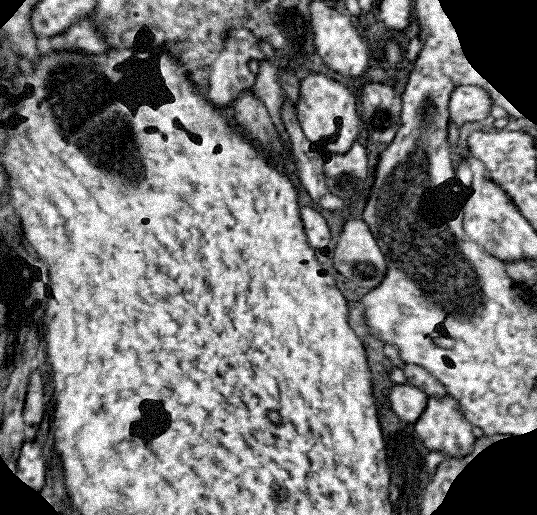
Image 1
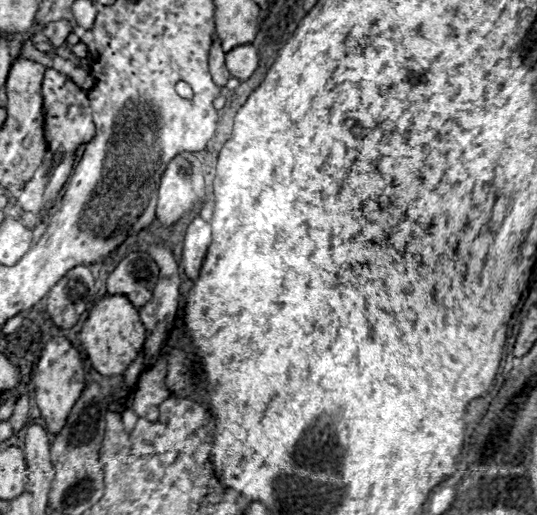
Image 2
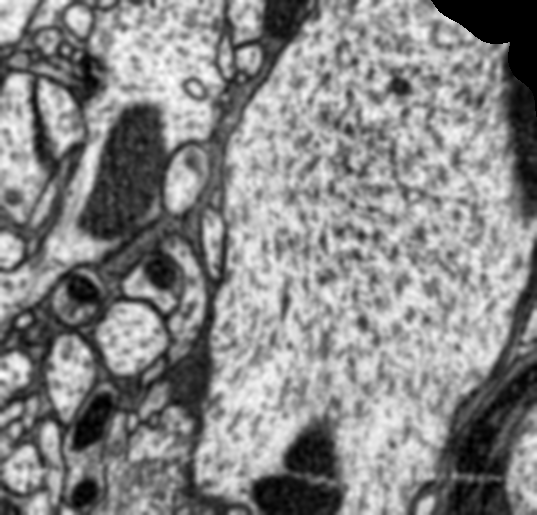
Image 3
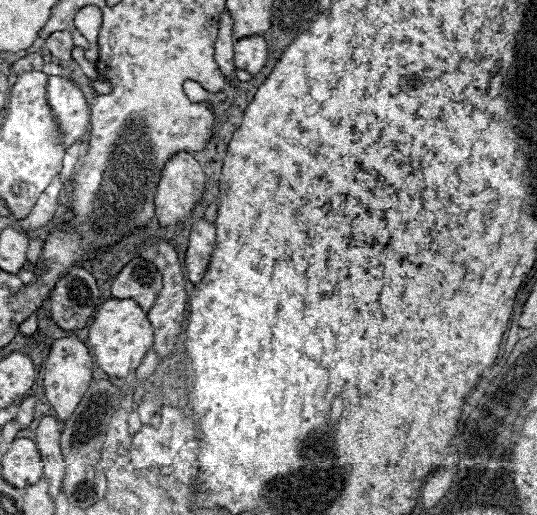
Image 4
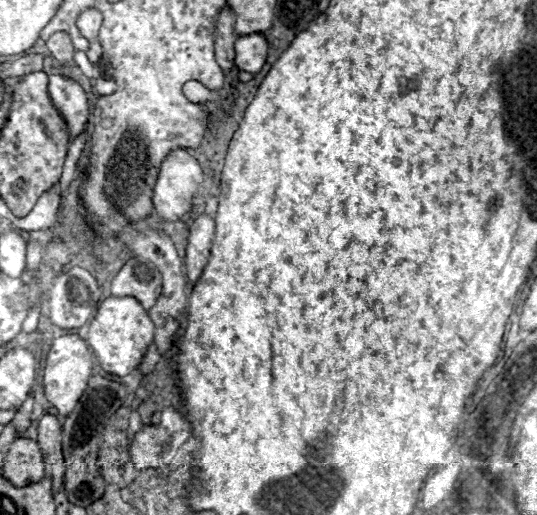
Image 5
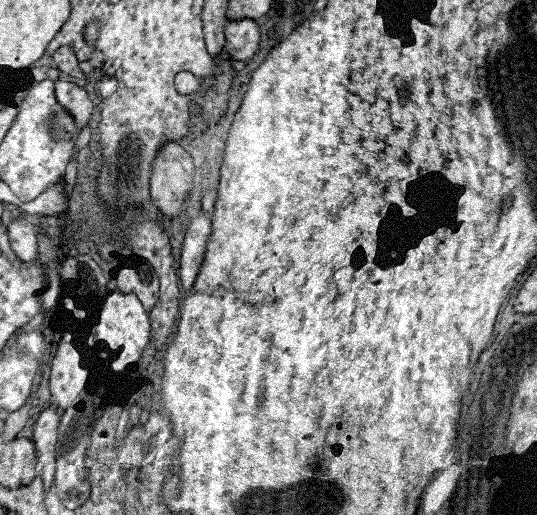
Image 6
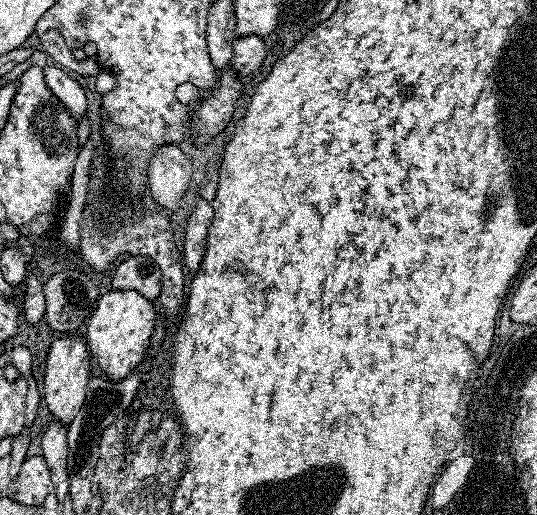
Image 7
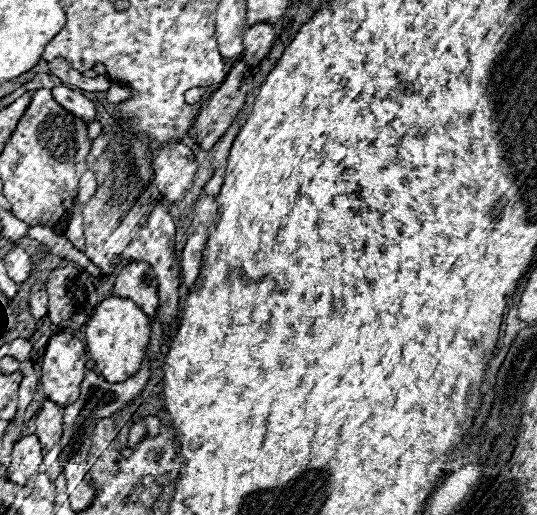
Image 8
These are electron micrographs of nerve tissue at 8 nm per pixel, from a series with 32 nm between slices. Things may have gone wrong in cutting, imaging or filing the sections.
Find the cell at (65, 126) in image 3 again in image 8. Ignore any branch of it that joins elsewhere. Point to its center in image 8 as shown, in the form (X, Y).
(82, 106)

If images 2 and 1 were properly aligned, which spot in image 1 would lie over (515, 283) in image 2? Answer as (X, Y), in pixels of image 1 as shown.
(65, 422)

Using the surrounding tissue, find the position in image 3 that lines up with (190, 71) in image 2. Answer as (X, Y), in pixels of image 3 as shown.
(199, 69)

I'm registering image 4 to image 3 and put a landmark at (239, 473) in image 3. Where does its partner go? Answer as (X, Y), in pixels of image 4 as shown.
(252, 474)

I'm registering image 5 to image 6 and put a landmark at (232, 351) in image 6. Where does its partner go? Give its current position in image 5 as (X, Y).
(244, 340)

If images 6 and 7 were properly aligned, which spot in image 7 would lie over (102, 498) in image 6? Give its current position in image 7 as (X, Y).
(116, 510)

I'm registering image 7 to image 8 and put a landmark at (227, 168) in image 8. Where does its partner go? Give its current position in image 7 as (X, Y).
(221, 171)

